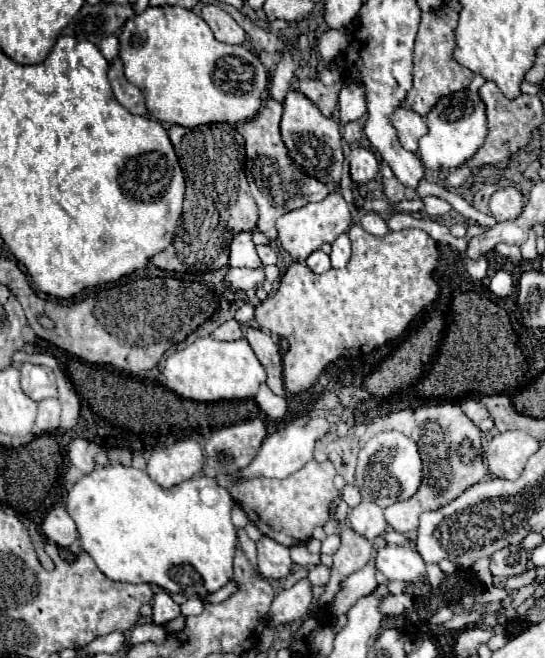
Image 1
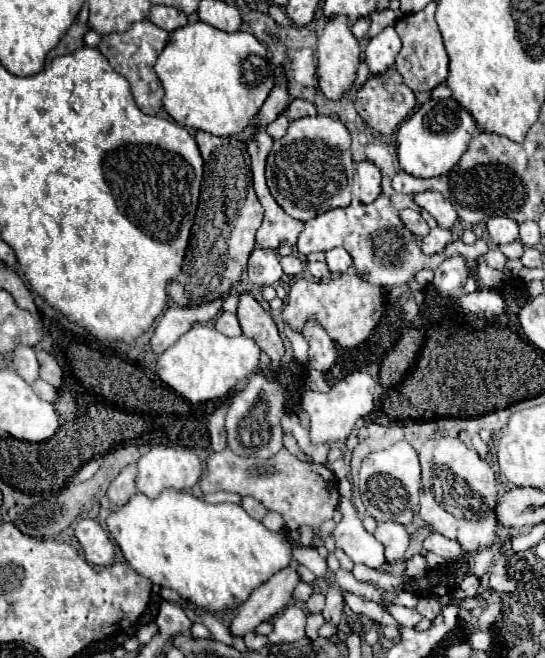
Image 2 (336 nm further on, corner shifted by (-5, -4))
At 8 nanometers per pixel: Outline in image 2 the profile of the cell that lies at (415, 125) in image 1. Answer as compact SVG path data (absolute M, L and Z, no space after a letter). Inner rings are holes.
M390 67L386 73L378 75L378 77L370 77L362 89L354 95L354 105L356 105L356 111L360 113L360 117L364 119L366 125L370 125L376 133L384 135L384 137L390 137L402 121L406 121L406 117L410 115L410 111L414 109L414 93L412 89L402 81L400 73Z

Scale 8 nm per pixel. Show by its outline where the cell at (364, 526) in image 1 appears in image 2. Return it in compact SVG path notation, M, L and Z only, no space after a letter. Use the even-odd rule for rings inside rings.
M394 521L378 523L378 527L374 531L374 537L386 547L388 563L398 563L398 561L404 559L410 537L400 523L394 523Z

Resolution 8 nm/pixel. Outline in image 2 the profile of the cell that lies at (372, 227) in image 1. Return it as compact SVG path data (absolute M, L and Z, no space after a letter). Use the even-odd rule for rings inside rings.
M402 209L400 211L400 219L404 221L404 225L410 229L410 233L412 235L416 235L416 237L424 237L424 235L428 235L428 225L426 225L426 221L420 217L420 213L418 211L414 211L414 209Z

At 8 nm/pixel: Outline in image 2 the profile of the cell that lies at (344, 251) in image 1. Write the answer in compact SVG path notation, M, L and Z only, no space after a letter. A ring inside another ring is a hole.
M336 247L336 249L330 249L326 253L326 263L328 263L328 269L332 273L344 273L344 271L352 269L354 261L352 261L352 257L350 257L350 253L346 249Z

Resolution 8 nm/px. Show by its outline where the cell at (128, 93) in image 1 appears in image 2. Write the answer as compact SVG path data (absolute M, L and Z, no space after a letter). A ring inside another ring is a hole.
M144 19L144 21L138 21L134 23L128 31L124 33L108 33L102 37L102 43L98 45L98 49L102 51L102 55L110 61L112 69L116 73L120 73L122 77L128 79L130 83L130 89L132 89L132 97L138 105L138 109L142 113L148 113L148 115L156 115L162 107L162 97L164 97L164 89L154 73L154 61L156 57L162 53L162 49L166 47L168 43L168 37L170 33L156 27L152 21Z

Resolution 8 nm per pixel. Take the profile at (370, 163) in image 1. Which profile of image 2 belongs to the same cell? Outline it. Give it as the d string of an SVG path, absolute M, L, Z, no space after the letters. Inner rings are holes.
M370 161L358 163L352 185L352 197L358 199L360 203L372 203L378 195L380 195L380 169Z

